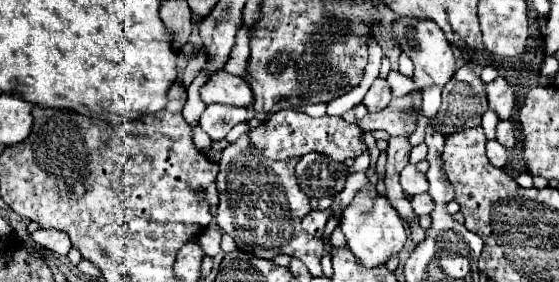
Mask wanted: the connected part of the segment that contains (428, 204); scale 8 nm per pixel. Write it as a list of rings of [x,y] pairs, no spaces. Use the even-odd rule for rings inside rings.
[[[418,194],[418,196],[412,198],[412,208],[414,208],[416,216],[432,214],[432,210],[434,210],[434,200],[430,198],[430,194]]]

